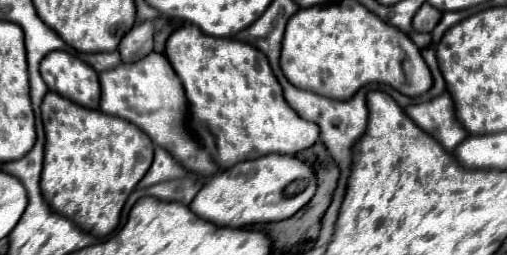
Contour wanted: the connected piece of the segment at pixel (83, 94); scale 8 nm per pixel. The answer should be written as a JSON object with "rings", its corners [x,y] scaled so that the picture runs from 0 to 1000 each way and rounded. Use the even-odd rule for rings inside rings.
{"rings":[[[108,196],[89,220],[81,306],[101,361],[120,361],[120,376],[136,376],[136,392],[168,424],[195,424],[199,345],[191,282],[136,204]]]}

